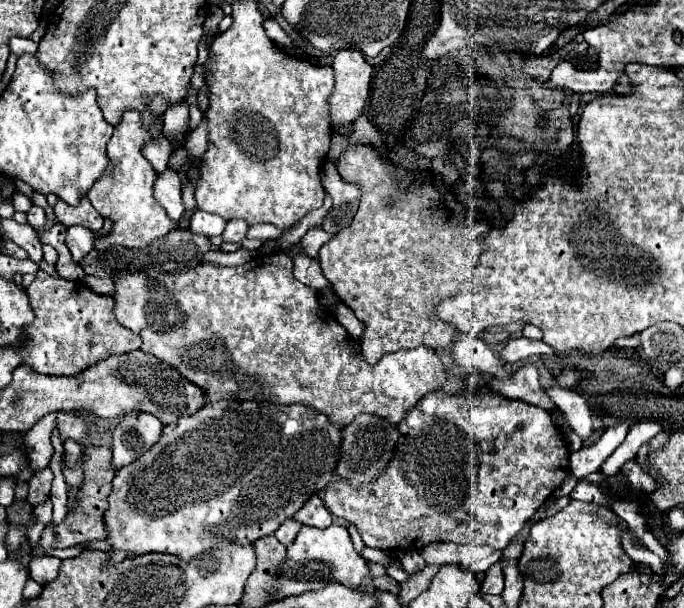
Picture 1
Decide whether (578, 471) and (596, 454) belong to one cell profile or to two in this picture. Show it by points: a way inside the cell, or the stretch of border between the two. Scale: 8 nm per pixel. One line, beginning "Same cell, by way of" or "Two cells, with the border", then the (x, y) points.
Same cell, by way of (594, 464)

